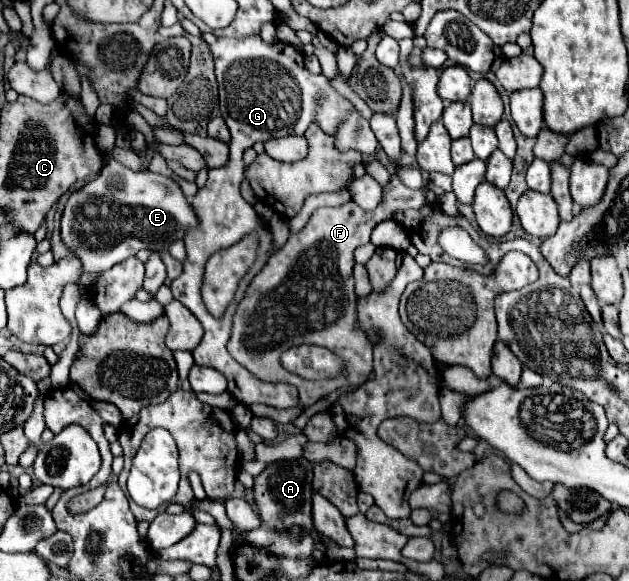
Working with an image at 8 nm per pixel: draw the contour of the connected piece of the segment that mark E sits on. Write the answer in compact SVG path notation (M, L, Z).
M95 123L97 125L97 147L101 149L101 153L105 153L105 167L101 169L101 173L89 181L83 189L71 193L65 211L63 211L63 219L61 219L61 235L65 245L69 247L69 251L73 251L81 261L83 261L83 275L79 279L79 291L81 291L81 299L75 311L77 317L77 325L81 333L93 333L101 321L101 313L99 309L91 303L89 295L85 293L89 289L89 283L93 283L93 279L97 277L99 271L111 269L113 265L125 261L127 257L135 255L141 249L149 249L149 251L165 251L173 241L185 239L185 233L193 227L197 227L197 215L193 213L193 207L189 205L189 199L185 197L183 189L179 187L177 181L173 181L171 177L165 175L157 175L151 171L131 171L125 165L121 165L119 161L113 159L113 149L115 149L115 127L113 125L103 125L103 123Z

